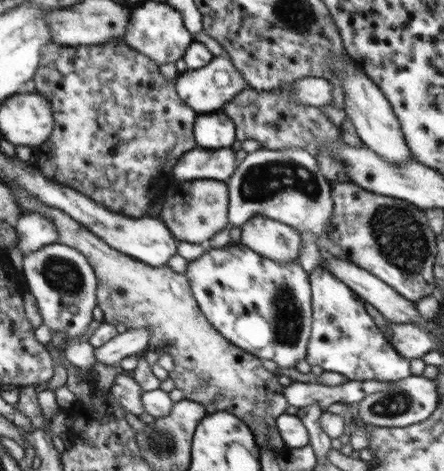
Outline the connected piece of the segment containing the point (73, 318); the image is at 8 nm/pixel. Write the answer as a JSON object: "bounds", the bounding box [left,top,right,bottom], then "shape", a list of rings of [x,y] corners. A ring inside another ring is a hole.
{"bounds":[21,242,98,371],"shape":[[[56,242],[24,256],[21,274],[49,330],[65,333],[66,340],[73,340],[66,346],[66,359],[77,368],[91,371],[96,363],[95,347],[79,339],[89,329],[93,321],[93,309],[98,306],[98,281],[87,258],[72,247]]]}

